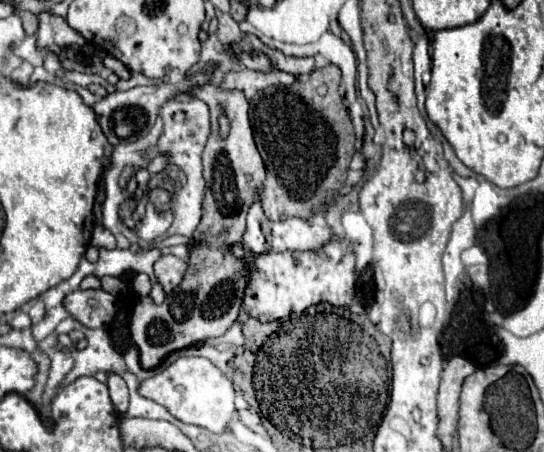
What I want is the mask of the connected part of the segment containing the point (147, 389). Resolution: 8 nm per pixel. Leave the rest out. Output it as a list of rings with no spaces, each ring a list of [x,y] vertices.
[[[172,354],[167,356],[156,376],[152,376],[152,378],[148,378],[140,384],[138,392],[144,398],[150,398],[150,400],[162,404],[176,420],[180,420],[184,424],[202,426],[202,428],[208,428],[214,434],[228,430],[228,424],[236,414],[236,408],[234,408],[236,390],[234,390],[234,384],[232,384],[234,375],[232,360],[230,360],[232,374],[228,376],[226,372],[218,370],[210,360],[206,360],[206,356],[178,356],[178,358],[170,358],[170,356]]]

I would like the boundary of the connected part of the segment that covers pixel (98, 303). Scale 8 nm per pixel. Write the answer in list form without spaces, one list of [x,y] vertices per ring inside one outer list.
[[[76,290],[64,300],[68,312],[88,328],[102,328],[116,314],[114,296],[104,290]]]

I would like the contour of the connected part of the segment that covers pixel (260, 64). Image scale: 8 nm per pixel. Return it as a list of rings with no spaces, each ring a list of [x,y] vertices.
[[[242,56],[240,62],[242,62],[242,66],[250,68],[250,70],[262,70],[262,72],[272,70],[272,64],[268,64],[268,60],[264,60],[264,56]]]

